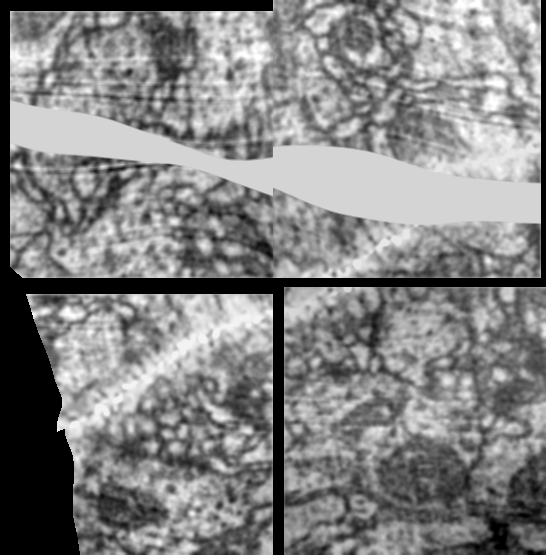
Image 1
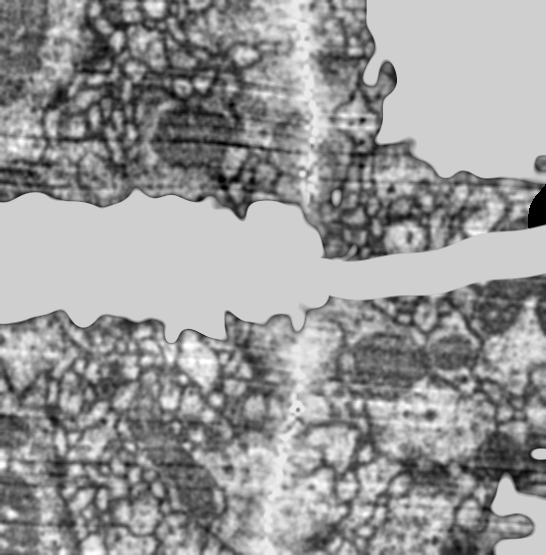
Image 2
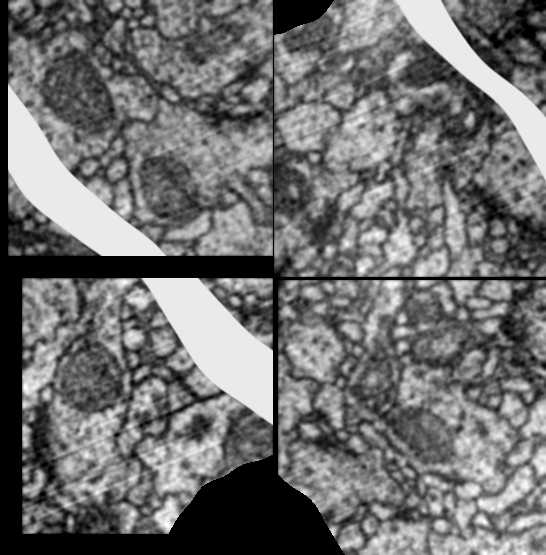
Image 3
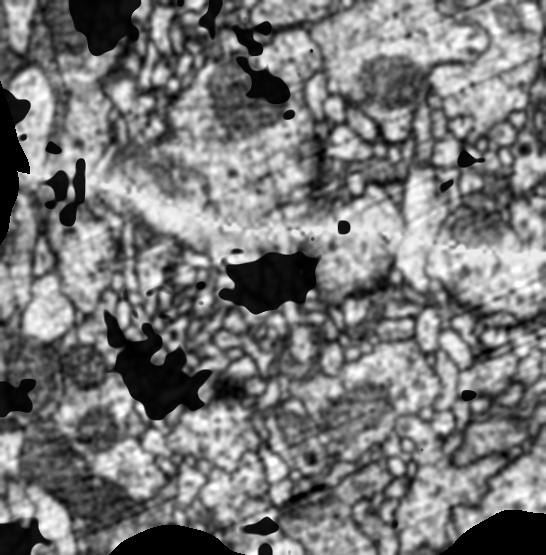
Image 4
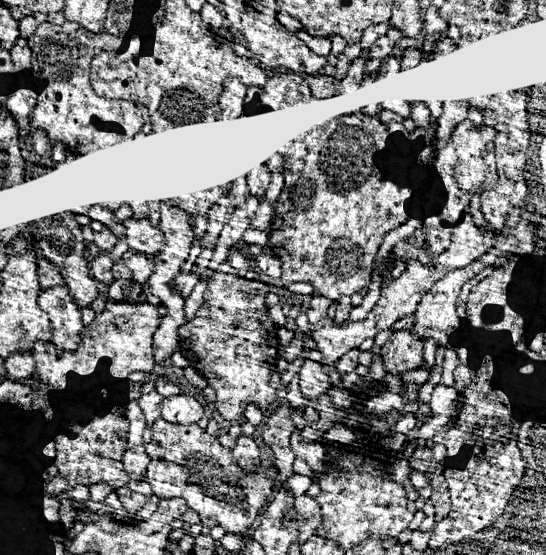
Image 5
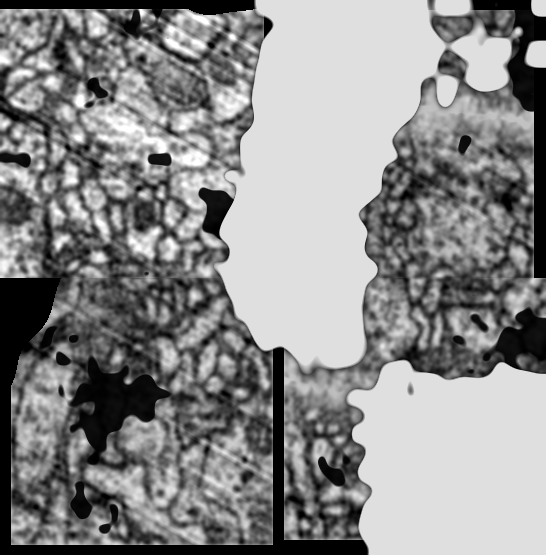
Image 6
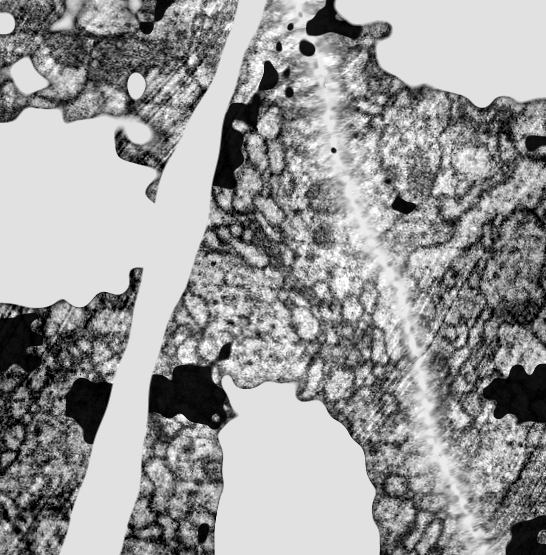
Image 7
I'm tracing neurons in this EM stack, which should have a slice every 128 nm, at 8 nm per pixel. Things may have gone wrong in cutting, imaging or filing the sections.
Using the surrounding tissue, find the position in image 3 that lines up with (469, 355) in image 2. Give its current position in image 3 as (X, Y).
(155, 431)

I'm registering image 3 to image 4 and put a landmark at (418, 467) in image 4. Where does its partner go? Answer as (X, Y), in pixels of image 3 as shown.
(421, 516)

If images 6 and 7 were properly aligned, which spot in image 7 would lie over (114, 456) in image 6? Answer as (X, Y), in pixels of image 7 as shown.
(503, 182)

